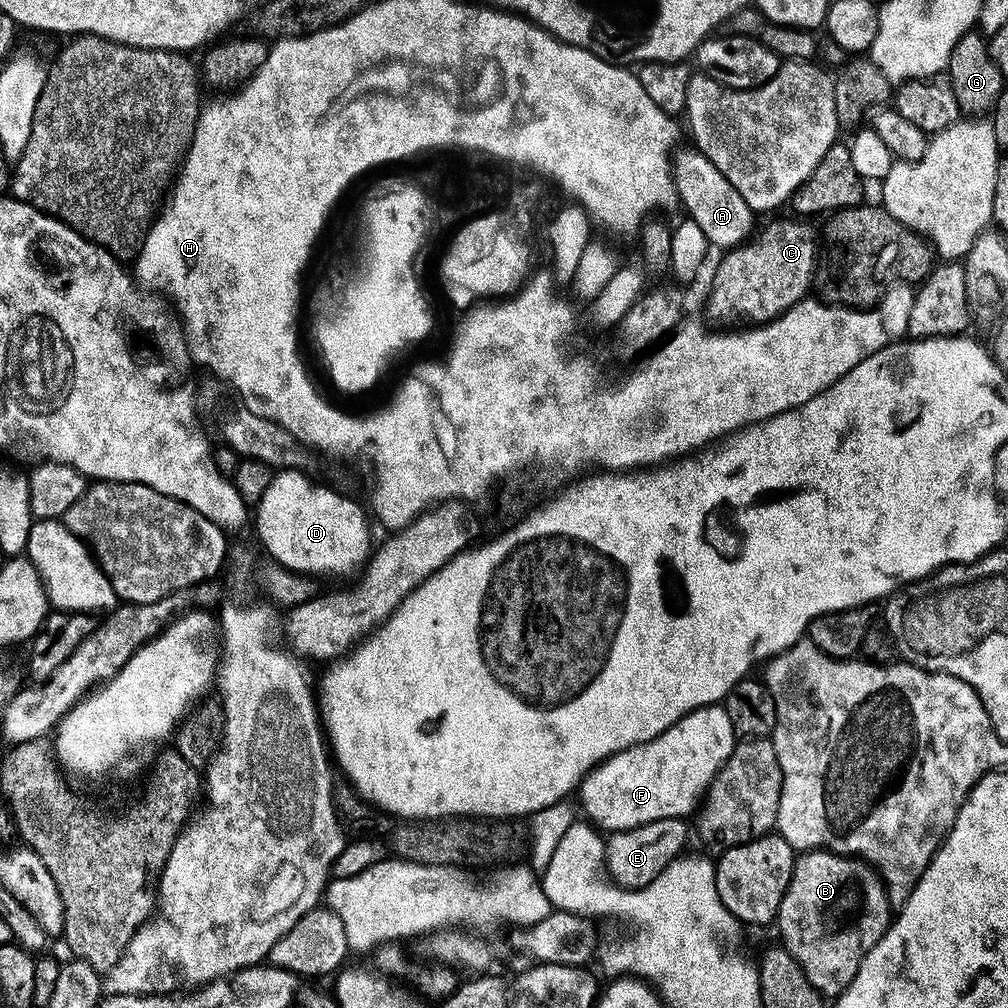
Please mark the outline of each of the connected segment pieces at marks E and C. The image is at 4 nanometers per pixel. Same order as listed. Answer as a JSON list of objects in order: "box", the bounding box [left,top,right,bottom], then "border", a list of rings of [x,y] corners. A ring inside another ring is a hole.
[{"box":[604,818,690,888],"border":[[[666,818],[611,833],[606,840],[604,860],[608,875],[621,888],[641,888],[654,882],[654,878],[658,878],[658,874],[662,874],[662,870],[666,870],[666,866],[670,866],[670,862],[677,860],[685,851],[684,843],[688,836],[690,840],[690,828],[684,823],[680,818]]]},{"box":[707,219,818,326],"border":[[[791,219],[770,221],[761,232],[753,231],[743,244],[721,255],[708,292],[707,319],[713,325],[732,326],[735,320],[766,324],[809,295],[816,275],[818,232],[803,219]]]}]

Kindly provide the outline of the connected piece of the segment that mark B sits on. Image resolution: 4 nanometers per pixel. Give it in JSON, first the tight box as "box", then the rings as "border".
{"box":[774,850,890,998],"border":[[[817,850],[801,852],[796,856],[790,886],[786,886],[786,894],[782,898],[774,924],[775,927],[780,927],[780,936],[784,939],[781,940],[782,947],[793,956],[798,966],[802,966],[809,982],[818,989],[821,996],[835,998],[852,985],[866,954],[870,954],[870,950],[874,950],[876,943],[883,938],[890,923],[888,911],[888,892],[875,869],[859,858]]]}

